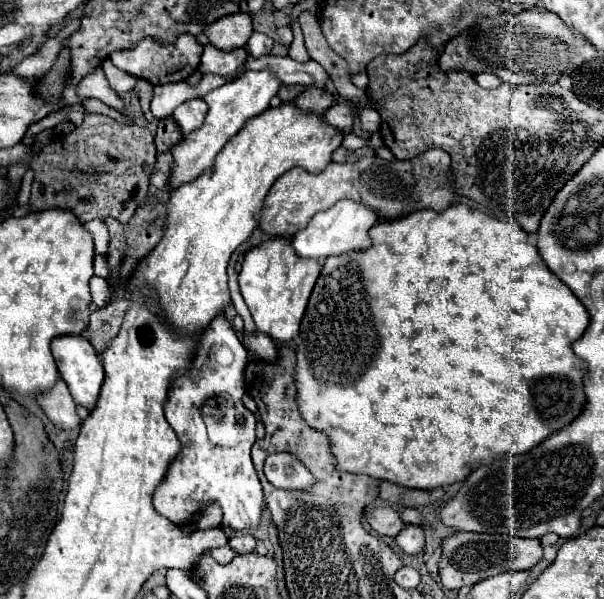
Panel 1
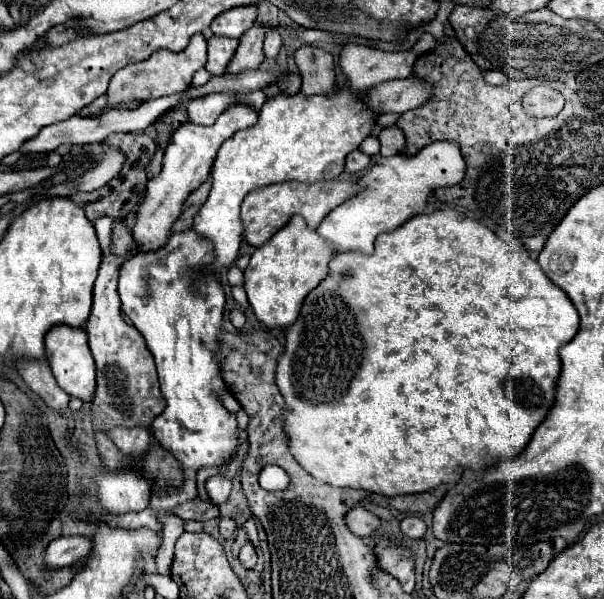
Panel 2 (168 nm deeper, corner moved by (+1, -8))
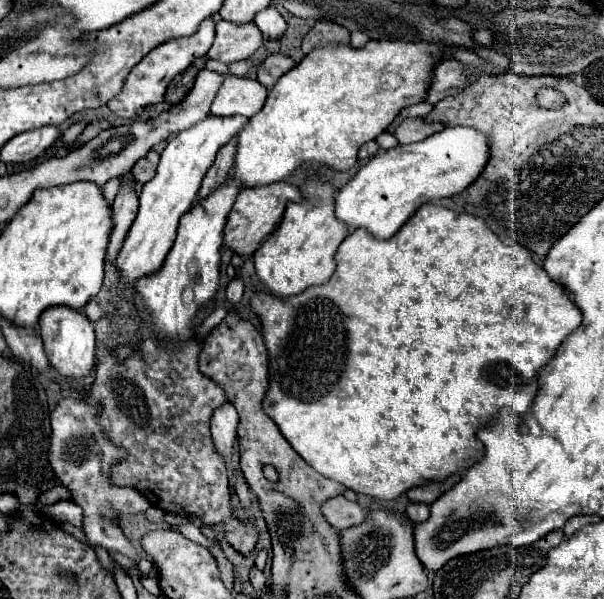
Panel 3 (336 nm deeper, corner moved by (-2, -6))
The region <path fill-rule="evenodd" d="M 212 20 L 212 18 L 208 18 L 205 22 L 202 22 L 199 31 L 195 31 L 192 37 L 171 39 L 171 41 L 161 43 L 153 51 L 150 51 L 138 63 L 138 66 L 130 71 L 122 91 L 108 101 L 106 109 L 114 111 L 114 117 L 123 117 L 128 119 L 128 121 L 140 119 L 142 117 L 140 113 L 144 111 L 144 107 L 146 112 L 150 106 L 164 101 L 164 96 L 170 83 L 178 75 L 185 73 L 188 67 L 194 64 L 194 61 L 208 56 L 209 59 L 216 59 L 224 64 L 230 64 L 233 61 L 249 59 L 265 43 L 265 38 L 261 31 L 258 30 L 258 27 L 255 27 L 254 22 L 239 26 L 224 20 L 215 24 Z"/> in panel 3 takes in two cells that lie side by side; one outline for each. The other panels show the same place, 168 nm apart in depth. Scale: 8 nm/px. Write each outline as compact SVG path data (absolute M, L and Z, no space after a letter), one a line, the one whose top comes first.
M208 18L205 22L202 22L199 31L195 31L192 37L171 39L171 41L161 43L153 51L150 51L138 63L138 66L130 71L122 91L108 101L106 109L114 111L114 117L119 116L128 119L128 121L133 121L142 117L140 113L144 111L144 107L146 112L150 106L162 103L170 83L178 75L185 73L188 67L194 64L194 61L207 56L215 38L215 22L212 20L212 18Z
M221 20L215 24L215 38L207 56L209 59L230 64L249 59L264 43L265 38L254 22L239 26Z

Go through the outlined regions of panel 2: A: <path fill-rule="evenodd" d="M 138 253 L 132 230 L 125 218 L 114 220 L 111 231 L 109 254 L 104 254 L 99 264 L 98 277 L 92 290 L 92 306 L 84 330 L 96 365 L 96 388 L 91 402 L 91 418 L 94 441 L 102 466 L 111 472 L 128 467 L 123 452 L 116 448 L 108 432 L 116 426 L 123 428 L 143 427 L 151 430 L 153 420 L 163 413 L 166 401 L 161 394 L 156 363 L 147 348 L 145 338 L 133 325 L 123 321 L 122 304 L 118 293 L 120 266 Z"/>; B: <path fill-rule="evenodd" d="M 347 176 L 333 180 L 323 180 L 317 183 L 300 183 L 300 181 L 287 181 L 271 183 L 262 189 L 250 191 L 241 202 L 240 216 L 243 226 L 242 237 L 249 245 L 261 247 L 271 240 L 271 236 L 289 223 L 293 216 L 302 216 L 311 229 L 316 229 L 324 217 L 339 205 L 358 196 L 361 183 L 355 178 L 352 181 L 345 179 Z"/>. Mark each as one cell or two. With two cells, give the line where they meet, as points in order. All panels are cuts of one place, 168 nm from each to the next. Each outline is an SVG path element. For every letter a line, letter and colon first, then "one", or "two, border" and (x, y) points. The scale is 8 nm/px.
A: one
B: one

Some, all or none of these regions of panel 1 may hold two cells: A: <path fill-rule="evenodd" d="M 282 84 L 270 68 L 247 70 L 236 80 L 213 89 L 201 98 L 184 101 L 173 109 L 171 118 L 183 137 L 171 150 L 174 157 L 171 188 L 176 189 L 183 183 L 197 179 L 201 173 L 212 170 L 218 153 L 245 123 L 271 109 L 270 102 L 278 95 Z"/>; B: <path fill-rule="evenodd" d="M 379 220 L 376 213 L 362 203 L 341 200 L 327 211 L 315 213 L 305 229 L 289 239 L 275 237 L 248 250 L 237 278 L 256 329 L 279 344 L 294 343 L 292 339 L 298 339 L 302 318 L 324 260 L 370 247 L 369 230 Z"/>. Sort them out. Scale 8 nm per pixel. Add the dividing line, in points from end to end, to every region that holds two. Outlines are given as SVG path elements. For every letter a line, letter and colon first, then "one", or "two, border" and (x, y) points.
A: two, border (201, 97), (207, 105), (203, 122), (198, 128), (183, 136)
B: two, border (289, 238), (293, 251), (298, 256), (311, 258), (322, 263)

